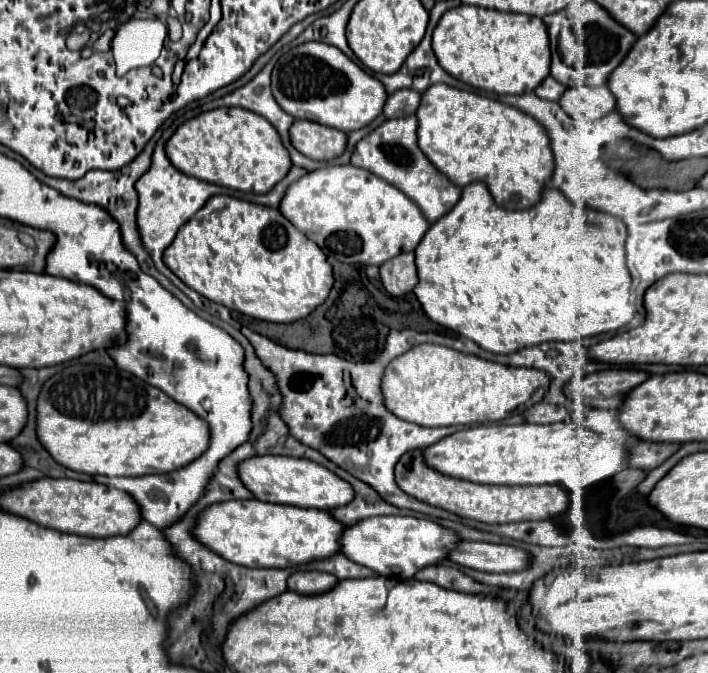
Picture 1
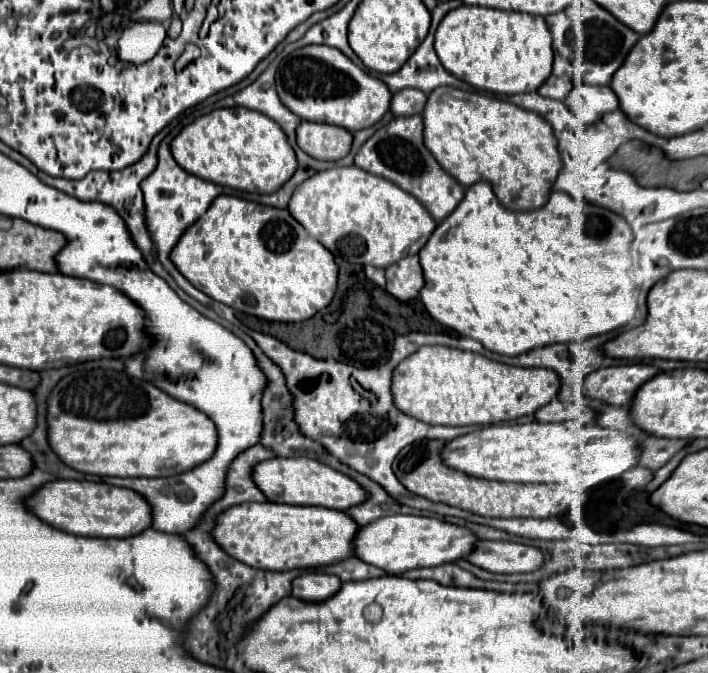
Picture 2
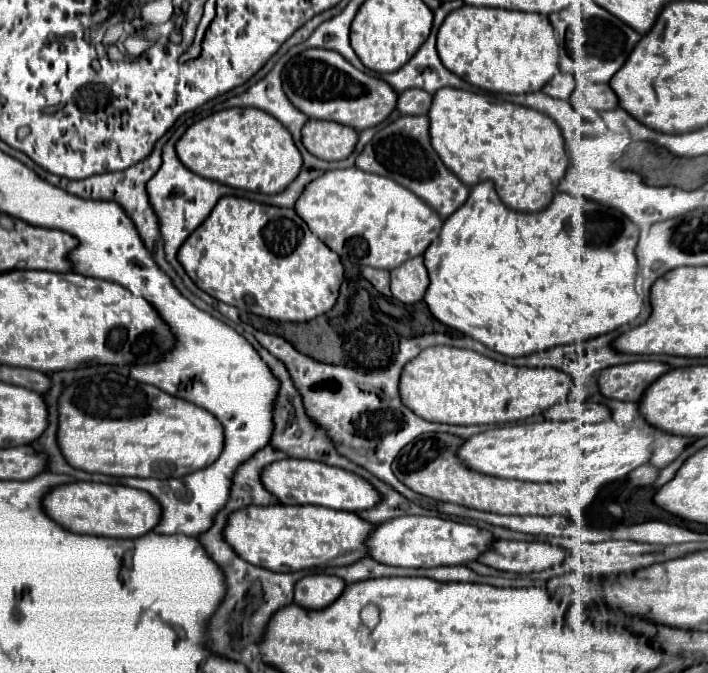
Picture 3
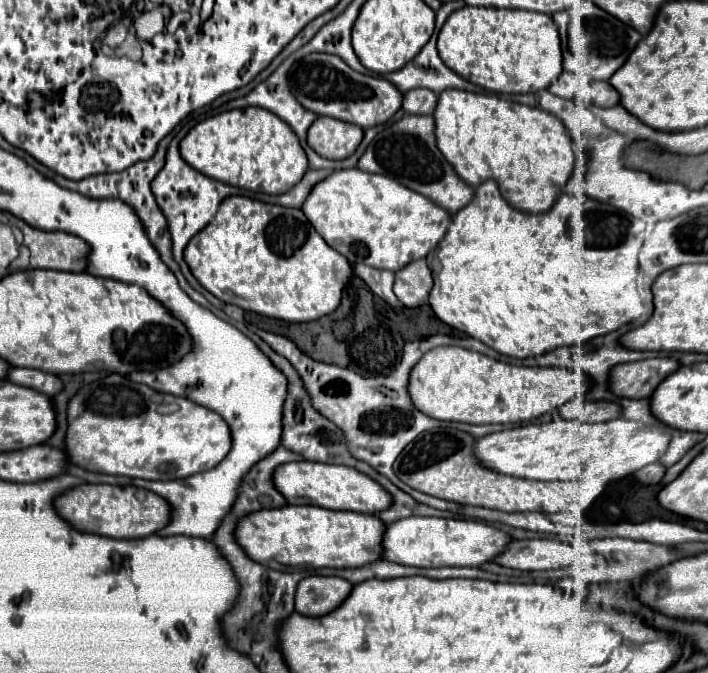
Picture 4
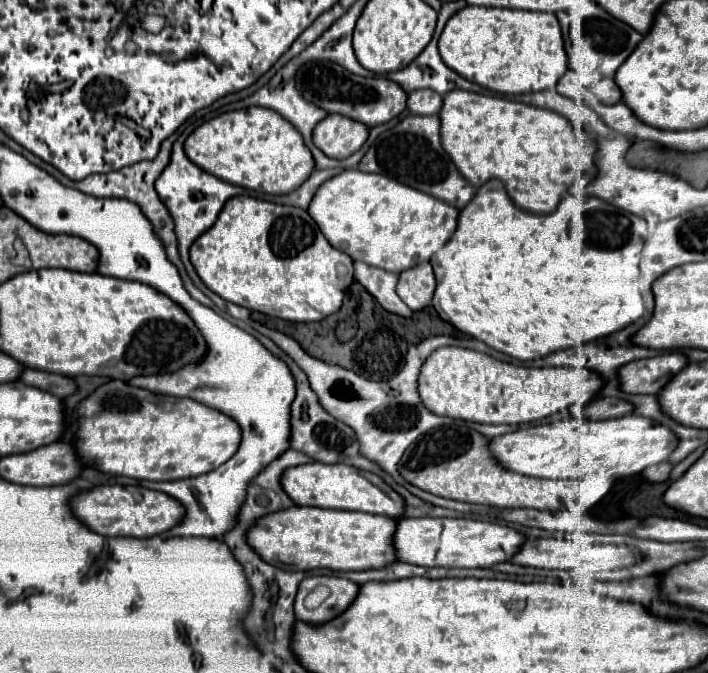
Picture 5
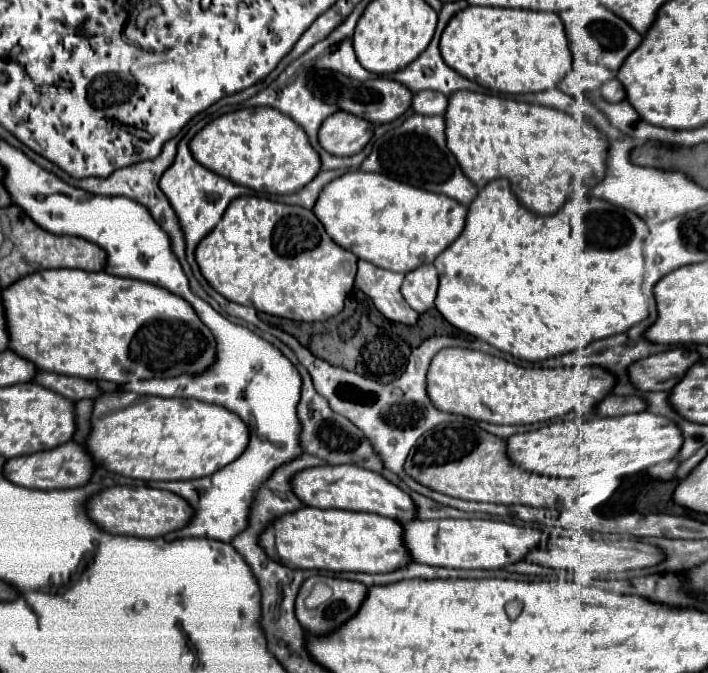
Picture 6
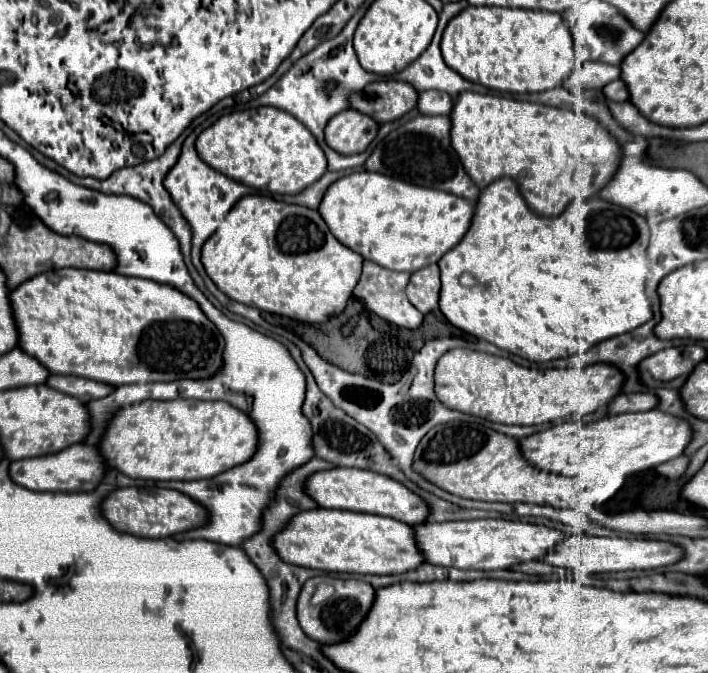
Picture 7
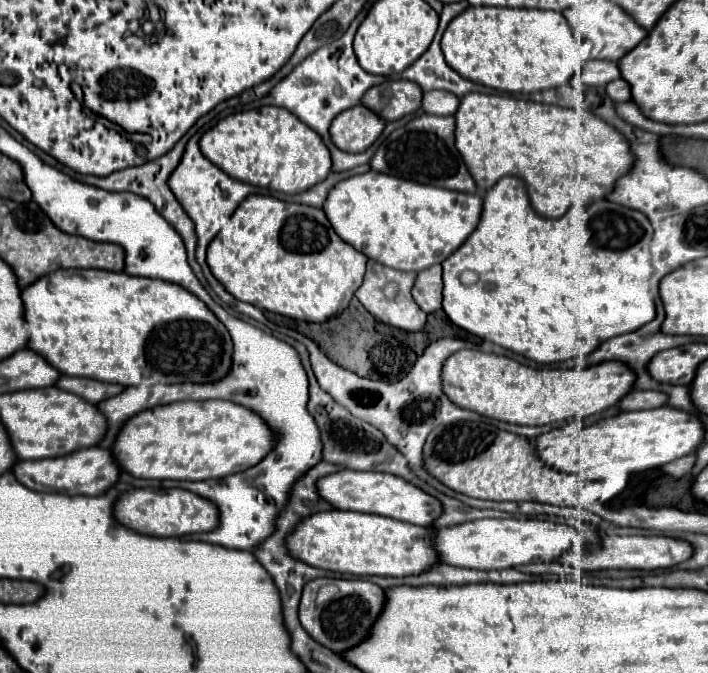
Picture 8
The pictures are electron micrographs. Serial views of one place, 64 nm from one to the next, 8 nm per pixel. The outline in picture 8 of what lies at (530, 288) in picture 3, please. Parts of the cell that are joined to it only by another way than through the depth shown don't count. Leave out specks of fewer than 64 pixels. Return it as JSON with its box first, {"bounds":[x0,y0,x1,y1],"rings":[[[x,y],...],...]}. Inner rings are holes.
{"bounds":[442,176,654,364],"rings":[[[514,176],[500,178],[484,194],[484,210],[476,232],[442,262],[442,308],[458,328],[540,364],[588,356],[600,342],[634,332],[654,318],[648,284],[652,274],[650,240],[652,226],[636,210],[598,200],[598,214],[574,208],[562,218],[550,220],[532,210],[522,180]],[[466,270],[472,270],[472,276],[462,276],[462,284],[460,274]]]}

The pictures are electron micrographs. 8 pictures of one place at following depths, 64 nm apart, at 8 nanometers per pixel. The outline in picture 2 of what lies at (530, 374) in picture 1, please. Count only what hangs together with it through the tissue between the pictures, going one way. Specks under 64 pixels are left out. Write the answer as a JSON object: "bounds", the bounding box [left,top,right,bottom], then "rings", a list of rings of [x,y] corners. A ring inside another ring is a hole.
{"bounds":[392,346,560,426],"rings":[[[424,346],[416,354],[404,358],[392,376],[392,398],[396,408],[406,416],[412,416],[424,424],[442,424],[442,426],[468,426],[468,424],[498,424],[504,420],[514,420],[526,414],[534,414],[540,406],[548,404],[560,388],[560,378],[556,372],[544,368],[520,368],[506,366],[502,362],[488,360],[474,352],[464,352],[448,346]]]}

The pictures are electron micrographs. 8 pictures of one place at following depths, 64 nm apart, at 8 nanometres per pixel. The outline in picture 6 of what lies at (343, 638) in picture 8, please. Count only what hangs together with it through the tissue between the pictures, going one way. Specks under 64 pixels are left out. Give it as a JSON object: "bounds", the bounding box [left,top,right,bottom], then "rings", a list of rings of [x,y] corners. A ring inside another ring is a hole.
{"bounds":[296,576,366,634],"rings":[[[312,576],[308,578],[298,592],[296,598],[296,618],[300,620],[302,628],[310,634],[328,634],[342,626],[350,616],[356,614],[362,600],[366,598],[366,586],[354,580],[342,580],[342,578],[330,578],[330,576]],[[316,582],[326,582],[332,586],[334,594],[330,600],[326,600],[322,606],[308,610],[304,606],[304,598],[310,594],[312,586]]]}

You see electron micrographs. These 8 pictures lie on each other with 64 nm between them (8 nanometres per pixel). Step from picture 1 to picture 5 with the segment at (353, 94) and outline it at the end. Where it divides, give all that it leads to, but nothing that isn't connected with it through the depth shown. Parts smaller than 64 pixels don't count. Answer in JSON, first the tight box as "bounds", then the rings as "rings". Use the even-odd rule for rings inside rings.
{"bounds":[296,60,406,128],"rings":[[[324,60],[302,64],[302,68],[296,72],[296,88],[310,104],[316,104],[328,114],[340,114],[350,120],[358,120],[368,128],[396,118],[406,108],[406,92],[396,82],[382,76],[356,76],[340,64]]]}

